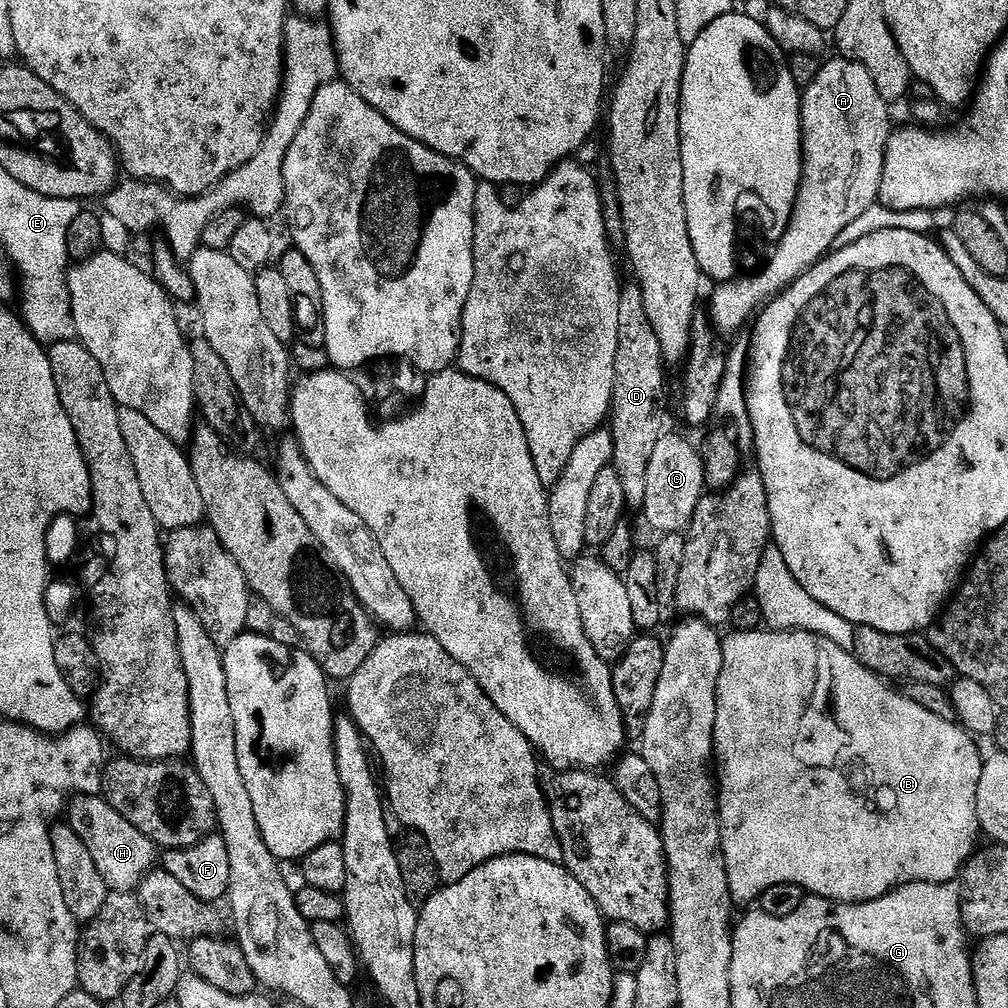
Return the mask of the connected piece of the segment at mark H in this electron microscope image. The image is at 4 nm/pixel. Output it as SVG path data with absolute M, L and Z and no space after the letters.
M73 795L66 805L66 823L72 827L74 834L78 834L78 838L82 838L82 842L86 842L86 850L90 850L94 857L102 882L106 882L109 892L135 893L148 873L157 867L156 843L142 834L138 826L130 826L130 822L126 822L126 818L122 818L122 814L118 814L103 795Z

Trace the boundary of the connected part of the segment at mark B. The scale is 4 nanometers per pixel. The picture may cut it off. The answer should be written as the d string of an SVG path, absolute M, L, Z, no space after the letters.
M757 630L755 632L733 631L732 636L723 637L724 649L722 650L722 674L718 678L718 694L716 695L716 717L714 718L714 764L718 769L718 799L720 801L720 845L724 851L726 862L726 874L728 885L732 891L733 901L737 905L748 904L759 901L760 895L770 886L778 886L778 882L790 882L802 886L805 893L813 896L821 896L827 900L837 900L840 904L861 904L882 898L890 894L895 888L901 888L914 882L934 882L935 884L946 884L955 881L963 873L964 865L977 851L976 839L981 839L982 833L978 822L978 778L982 778L982 766L985 757L980 756L976 749L977 741L969 733L960 727L959 723L938 718L938 714L930 714L930 710L922 710L918 702L910 702L903 691L889 686L881 677L869 672L862 667L852 653L842 650L842 646L834 646L826 638L822 638L813 632L777 632L775 630Z

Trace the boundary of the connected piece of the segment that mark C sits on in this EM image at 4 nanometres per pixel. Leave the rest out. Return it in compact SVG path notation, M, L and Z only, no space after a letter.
M665 434L658 438L654 455L650 457L650 470L646 473L646 502L642 509L644 520L656 531L683 533L698 510L698 502L706 494L701 449L684 436Z

